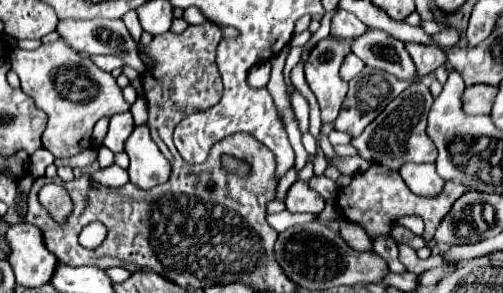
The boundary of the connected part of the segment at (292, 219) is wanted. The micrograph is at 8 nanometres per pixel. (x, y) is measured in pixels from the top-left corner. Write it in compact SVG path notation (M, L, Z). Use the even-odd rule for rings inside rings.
M288 210L280 212L280 214L270 214L268 216L268 224L272 224L274 230L278 232L284 232L296 224L304 224L310 222L310 220L315 220L317 215L312 214L290 214Z

